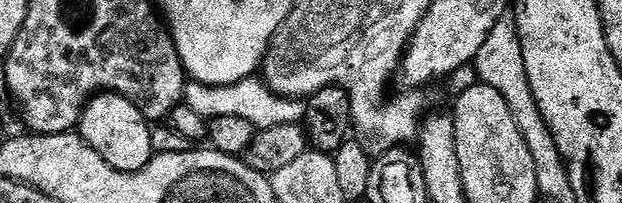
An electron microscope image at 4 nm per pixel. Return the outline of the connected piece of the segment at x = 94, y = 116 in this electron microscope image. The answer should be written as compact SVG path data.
M99 93L81 112L79 135L111 167L124 173L134 173L145 169L155 155L151 147L151 125L146 121L141 109L135 107L126 97L118 93Z

